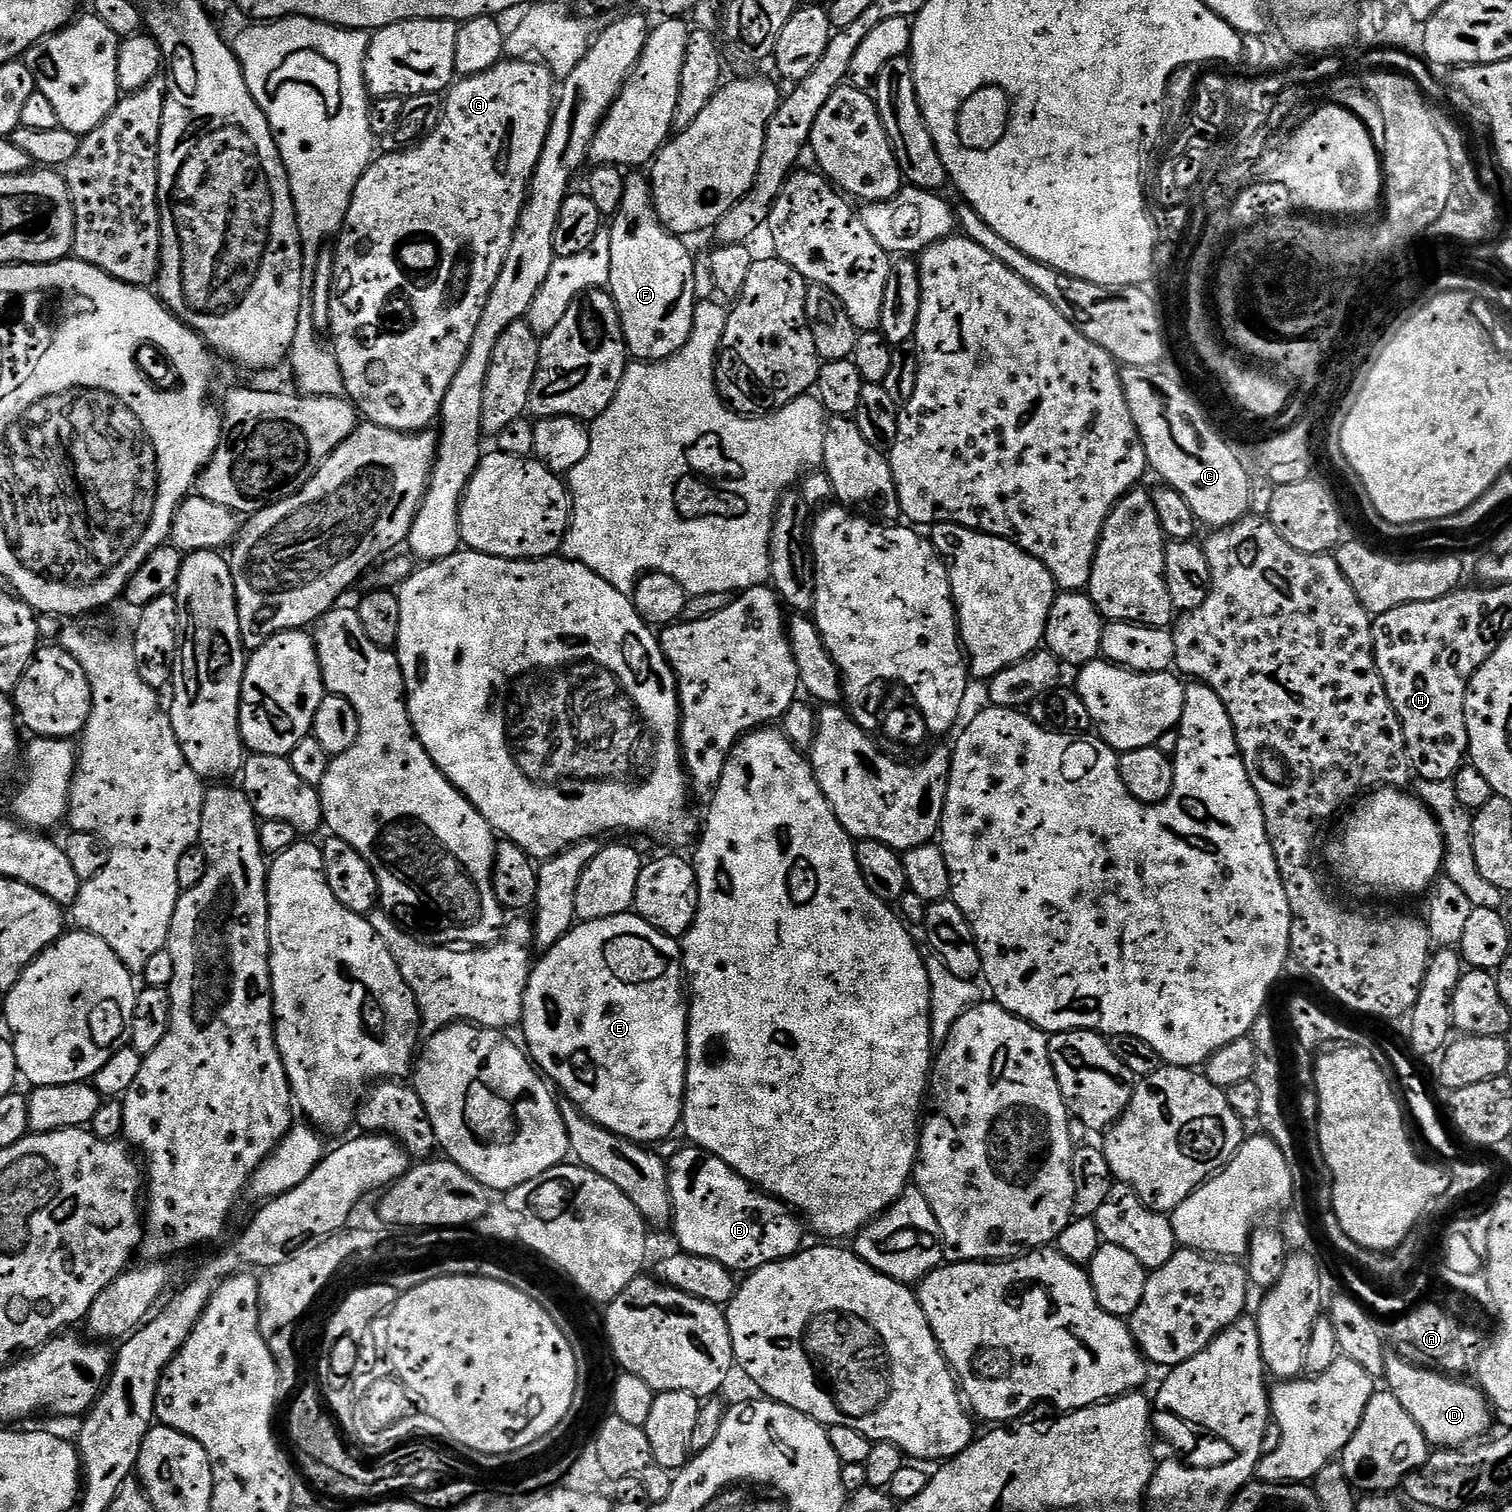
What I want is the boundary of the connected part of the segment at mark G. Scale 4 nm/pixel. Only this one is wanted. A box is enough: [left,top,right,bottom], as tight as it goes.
[330,58,554,432]

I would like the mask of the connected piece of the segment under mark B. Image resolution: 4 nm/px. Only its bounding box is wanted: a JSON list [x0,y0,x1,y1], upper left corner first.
[667,1146,806,1274]

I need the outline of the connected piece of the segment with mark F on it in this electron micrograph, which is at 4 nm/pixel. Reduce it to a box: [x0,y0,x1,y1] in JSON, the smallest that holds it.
[606,174,698,362]

